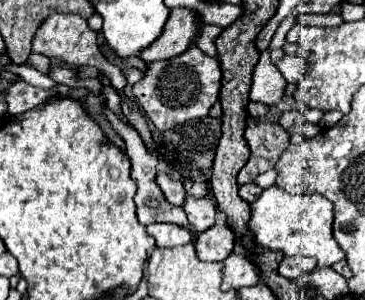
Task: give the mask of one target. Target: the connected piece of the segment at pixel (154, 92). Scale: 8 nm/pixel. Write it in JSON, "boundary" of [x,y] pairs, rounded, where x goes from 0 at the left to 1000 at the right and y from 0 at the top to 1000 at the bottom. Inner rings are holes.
{"boundary":[[[523,153],[496,187],[468,200],[436,200],[403,213],[397,253],[364,287],[370,340],[392,360],[408,400],[436,440],[468,433],[485,413],[501,413],[523,393],[562,393],[573,360],[600,333],[605,293],[605,227],[589,193],[556,180],[540,153]]]}

